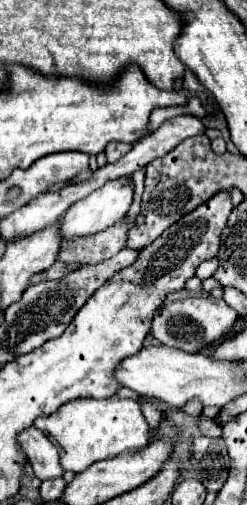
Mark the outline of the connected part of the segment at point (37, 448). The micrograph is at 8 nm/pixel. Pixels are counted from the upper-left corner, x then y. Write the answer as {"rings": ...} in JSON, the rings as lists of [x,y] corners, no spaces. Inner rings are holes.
{"rings":[[[36,427],[24,429],[18,435],[18,443],[22,445],[22,451],[26,453],[26,461],[32,465],[38,479],[44,481],[64,475],[64,469],[58,459],[58,449]]]}

